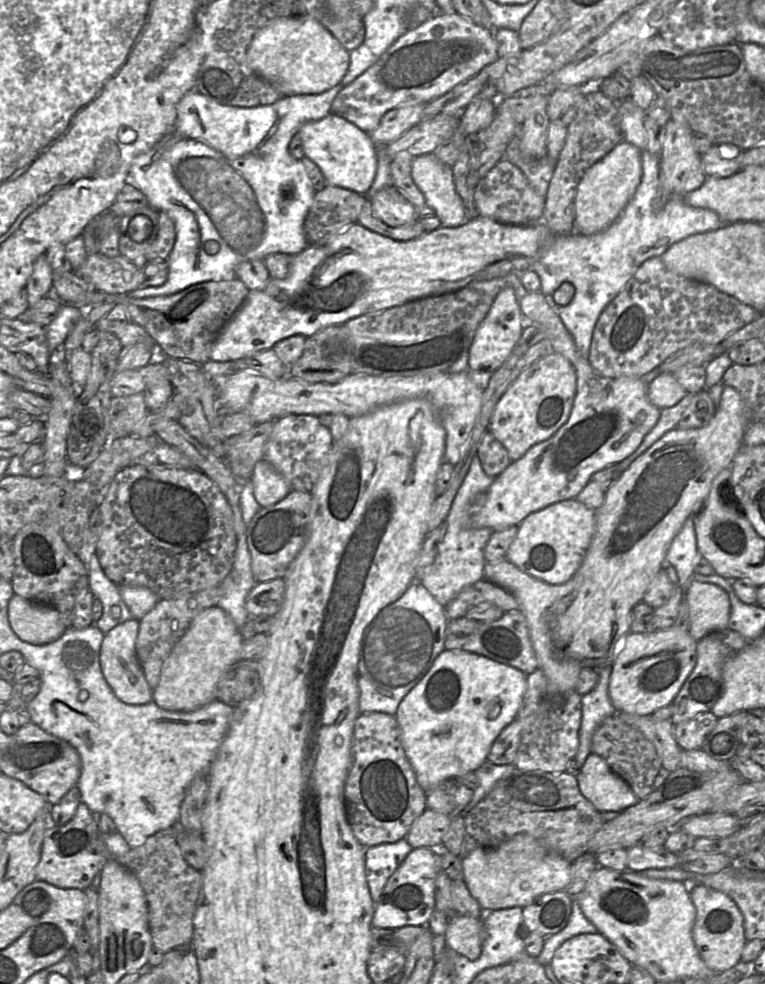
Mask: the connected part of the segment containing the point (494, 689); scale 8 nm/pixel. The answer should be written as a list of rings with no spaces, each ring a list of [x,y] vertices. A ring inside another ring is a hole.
[[[442,651],[427,674],[403,698],[394,715],[405,754],[422,789],[430,792],[443,781],[474,772],[488,761],[494,741],[516,719],[526,688],[527,675],[515,667],[467,651]]]

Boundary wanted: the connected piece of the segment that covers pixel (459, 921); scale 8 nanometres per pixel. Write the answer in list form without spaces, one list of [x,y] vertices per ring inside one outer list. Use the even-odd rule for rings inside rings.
[[[455,914],[449,919],[445,933],[448,948],[469,960],[476,960],[482,952],[484,926],[481,918]]]

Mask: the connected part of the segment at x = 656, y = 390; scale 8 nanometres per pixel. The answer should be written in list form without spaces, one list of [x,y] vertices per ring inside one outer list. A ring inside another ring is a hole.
[[[662,373],[647,385],[648,399],[659,409],[674,406],[686,395],[686,390],[672,373]]]

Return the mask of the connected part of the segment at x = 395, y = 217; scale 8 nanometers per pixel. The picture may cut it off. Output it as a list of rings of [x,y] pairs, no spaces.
[[[387,186],[369,197],[374,215],[390,227],[419,220],[412,203],[394,186]]]

